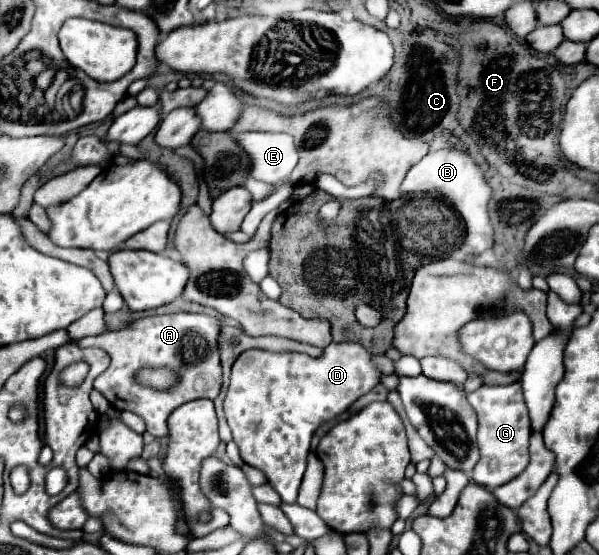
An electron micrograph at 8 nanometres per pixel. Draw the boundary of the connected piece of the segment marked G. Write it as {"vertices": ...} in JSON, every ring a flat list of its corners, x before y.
{"vertices":[[520,383,482,385,480,389,468,395,468,401,478,415,478,447,480,447,480,461,472,469,472,479,478,485,494,489,518,477,530,463,528,439,532,435,532,429,528,409,524,405]]}

